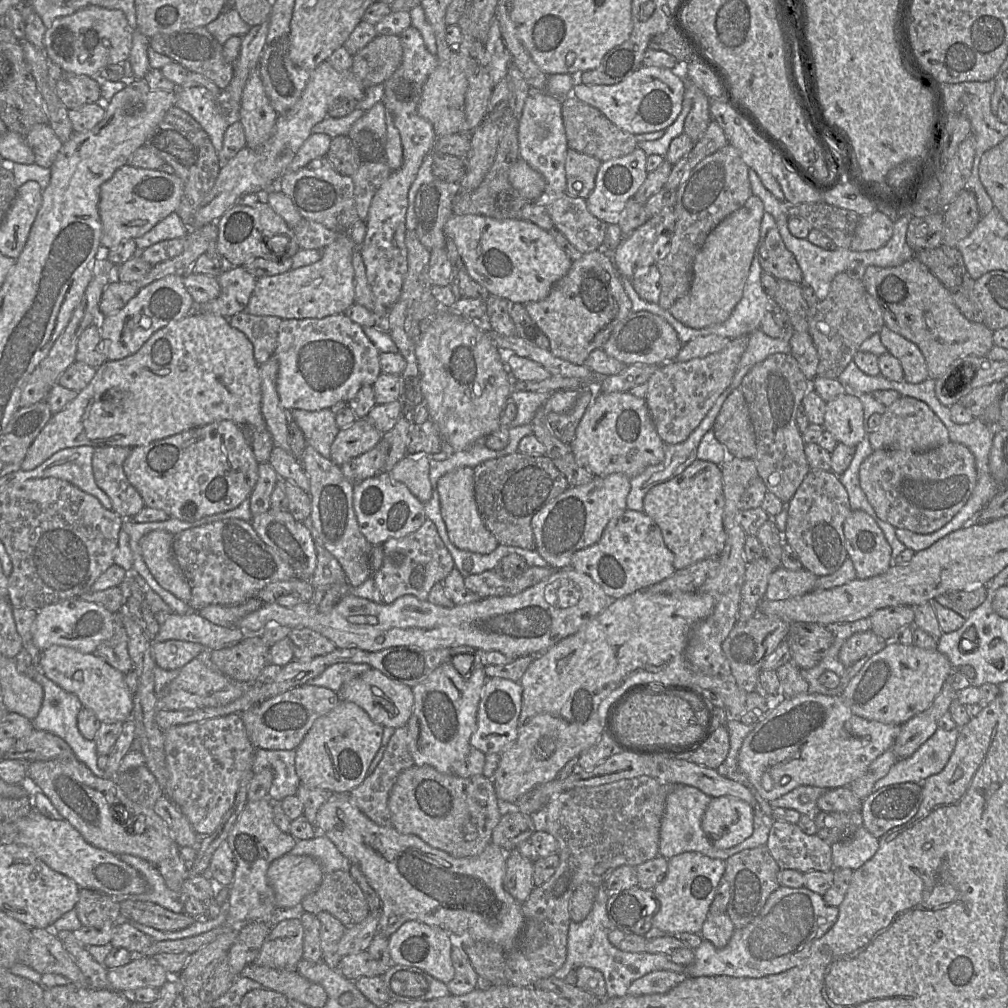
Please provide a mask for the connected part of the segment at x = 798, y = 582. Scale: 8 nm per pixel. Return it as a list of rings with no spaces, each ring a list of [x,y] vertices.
[[[777,568],[769,578],[764,599],[776,601],[804,595],[814,590],[817,578],[804,568],[798,571]]]

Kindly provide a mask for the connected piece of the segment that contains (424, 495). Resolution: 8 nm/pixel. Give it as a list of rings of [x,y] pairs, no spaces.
[[[404,456],[389,472],[391,477],[406,485],[410,492],[422,503],[432,496],[429,480],[428,456]]]

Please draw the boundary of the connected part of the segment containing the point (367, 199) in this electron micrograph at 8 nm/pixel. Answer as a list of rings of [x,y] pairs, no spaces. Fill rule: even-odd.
[[[385,160],[362,162],[350,177],[354,183],[354,198],[359,219],[366,221],[372,199],[392,170]]]

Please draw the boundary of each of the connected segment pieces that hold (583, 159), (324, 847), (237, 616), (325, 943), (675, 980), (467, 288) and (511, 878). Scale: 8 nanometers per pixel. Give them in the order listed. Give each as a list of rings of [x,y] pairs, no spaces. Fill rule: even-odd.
[[[568,149],[565,160],[566,193],[586,200],[595,187],[601,163],[594,157]]]
[[[317,833],[312,839],[297,840],[294,848],[287,854],[312,857],[319,863],[325,874],[334,871],[349,872],[351,865],[334,843],[322,833]]]
[[[253,597],[238,605],[209,605],[198,613],[213,624],[222,627],[237,627],[238,622],[243,617],[258,610],[263,604],[261,599]]]
[[[328,912],[316,915],[319,919],[322,960],[333,969],[338,970],[342,957],[338,954],[338,944],[346,931],[346,927]]]
[[[666,970],[654,971],[632,982],[627,995],[640,996],[666,993],[687,977],[689,976],[685,973]]]
[[[446,237],[446,251],[451,265],[450,287],[457,299],[481,299],[486,302],[491,295],[486,288],[473,280],[458,252],[454,241]]]
[[[517,849],[506,853],[506,874],[504,877],[505,890],[520,904],[528,899],[533,886],[533,862],[522,856]]]

